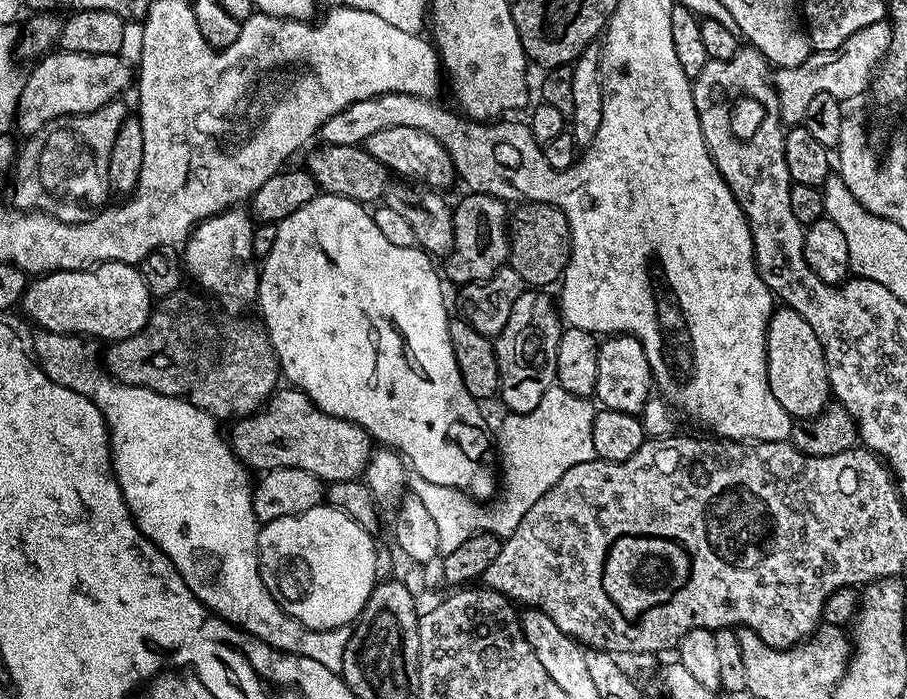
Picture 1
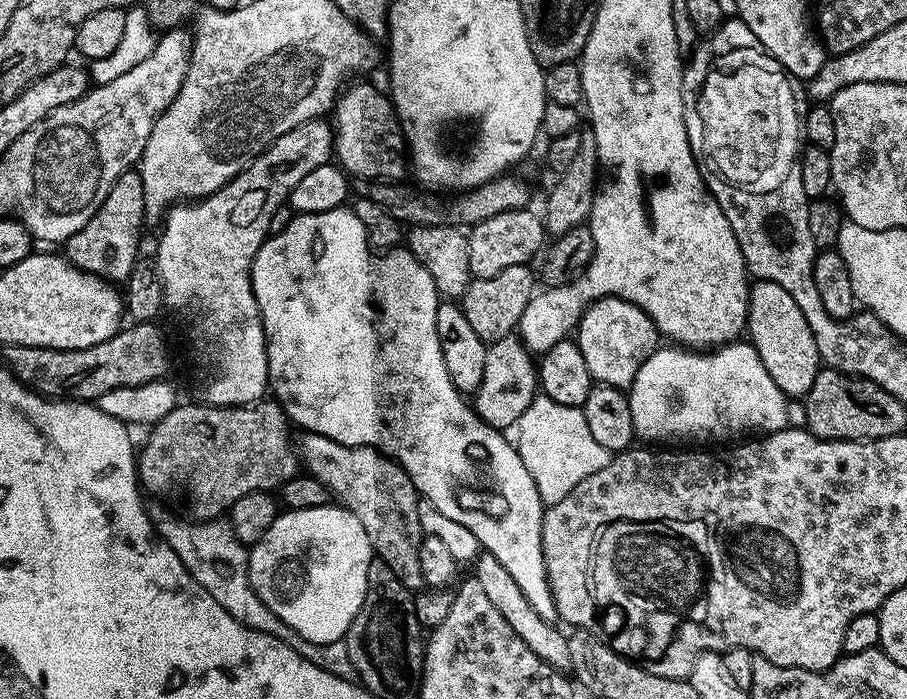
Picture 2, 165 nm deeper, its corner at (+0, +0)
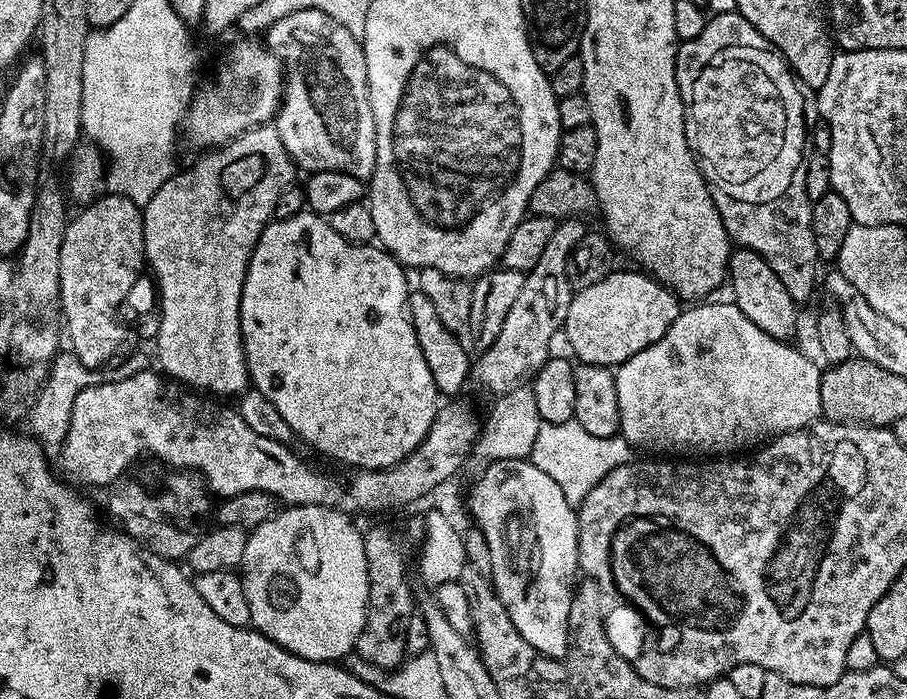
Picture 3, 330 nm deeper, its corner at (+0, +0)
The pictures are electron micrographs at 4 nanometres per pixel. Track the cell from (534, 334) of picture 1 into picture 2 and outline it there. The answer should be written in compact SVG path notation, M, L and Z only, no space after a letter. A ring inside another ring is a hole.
M513 334L488 344L482 386L474 397L476 415L492 428L511 429L526 414L526 406L538 395L538 364L533 353Z

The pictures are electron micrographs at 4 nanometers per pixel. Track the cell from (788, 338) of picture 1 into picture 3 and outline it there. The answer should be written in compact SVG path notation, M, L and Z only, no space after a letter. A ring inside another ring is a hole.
M737 247L728 257L728 275L727 279L732 280L731 299L766 334L773 336L775 340L785 342L791 341L792 335L796 332L796 308L797 301L790 298L786 286L782 286L782 278L770 270L766 258L749 248Z

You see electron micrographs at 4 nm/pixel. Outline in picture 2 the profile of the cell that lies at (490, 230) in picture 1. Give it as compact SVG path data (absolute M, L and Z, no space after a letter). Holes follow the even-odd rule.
M519 208L506 210L502 214L494 214L494 218L486 218L486 222L471 225L467 237L470 270L475 279L481 280L494 278L494 274L499 274L509 266L531 265L545 247L546 229L543 219L537 213L535 216L532 210Z

